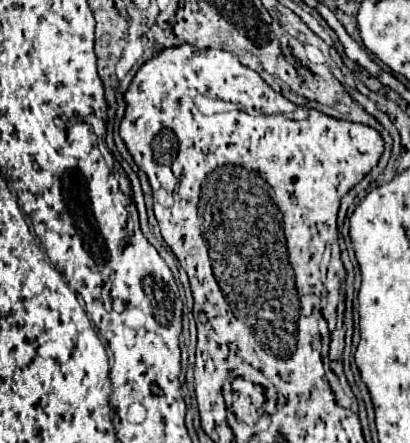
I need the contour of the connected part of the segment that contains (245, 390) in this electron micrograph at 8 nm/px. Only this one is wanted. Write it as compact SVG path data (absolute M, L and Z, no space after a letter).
M243 377L233 379L233 403L231 409L237 417L237 421L243 423L257 423L257 411L263 403L265 389L261 385L255 385Z

